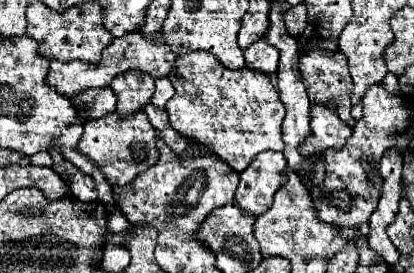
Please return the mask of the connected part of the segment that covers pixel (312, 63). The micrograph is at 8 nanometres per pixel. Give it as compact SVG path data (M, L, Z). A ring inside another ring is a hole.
M317 48L309 50L299 60L299 70L305 86L307 86L308 97L317 104L331 104L339 110L339 118L353 126L355 120L351 116L351 90L353 82L349 76L347 58L343 52L317 52Z

